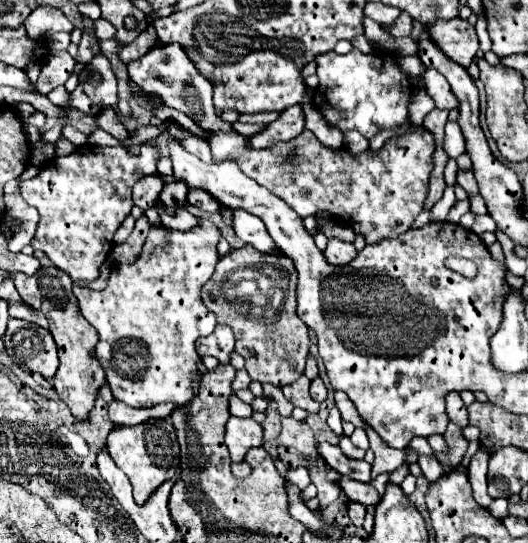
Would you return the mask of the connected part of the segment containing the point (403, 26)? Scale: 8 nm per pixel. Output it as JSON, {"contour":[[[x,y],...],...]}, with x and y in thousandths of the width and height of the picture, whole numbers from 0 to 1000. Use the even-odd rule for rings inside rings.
{"contour":[[[756,33],[744,48],[729,48],[729,55],[741,59],[744,66],[775,66],[778,41],[782,41],[782,33]]]}

